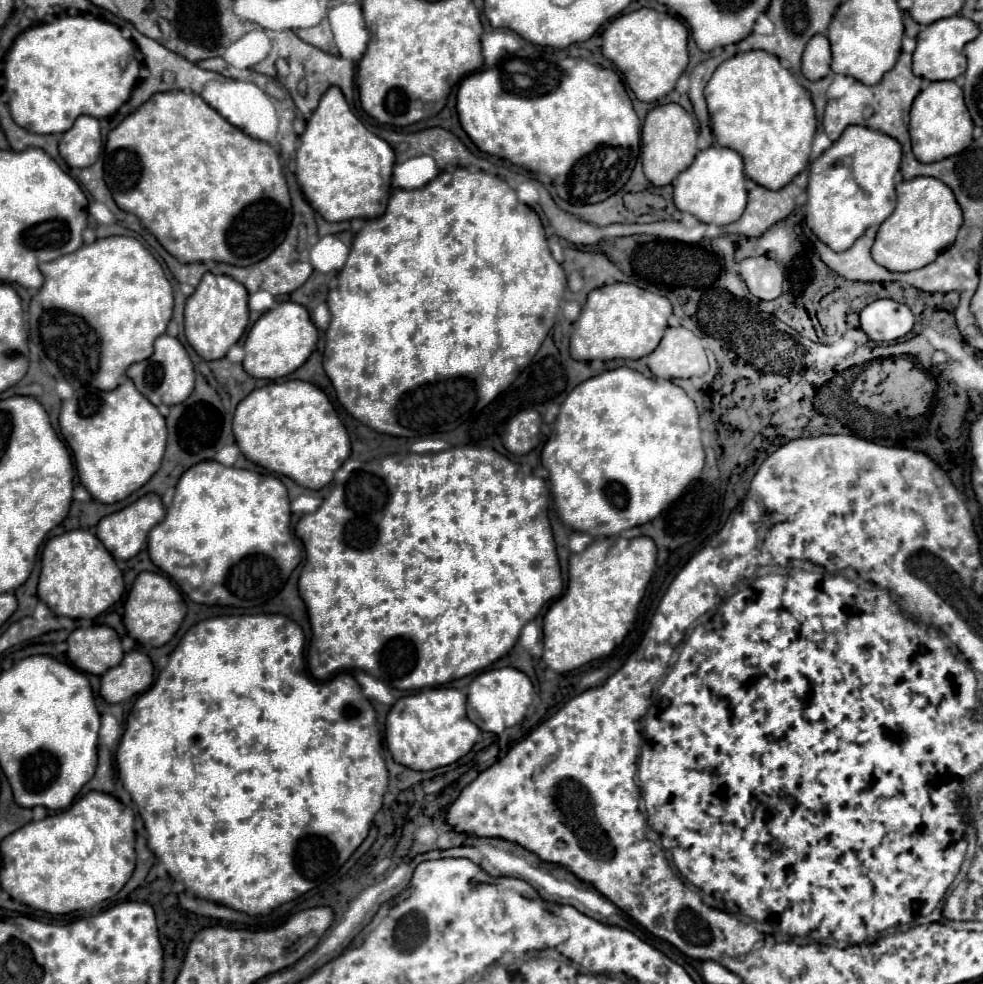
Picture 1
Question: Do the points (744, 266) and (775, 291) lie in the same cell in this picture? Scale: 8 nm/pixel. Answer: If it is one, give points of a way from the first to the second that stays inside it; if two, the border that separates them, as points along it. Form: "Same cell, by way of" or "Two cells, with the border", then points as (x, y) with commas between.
Same cell, by way of (755, 286)

